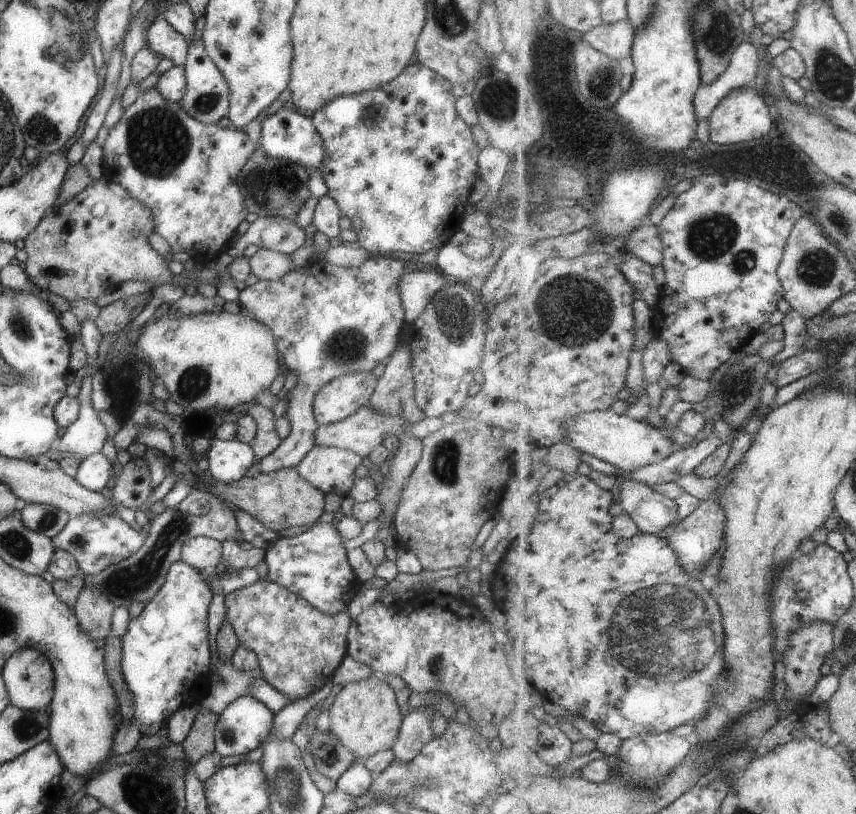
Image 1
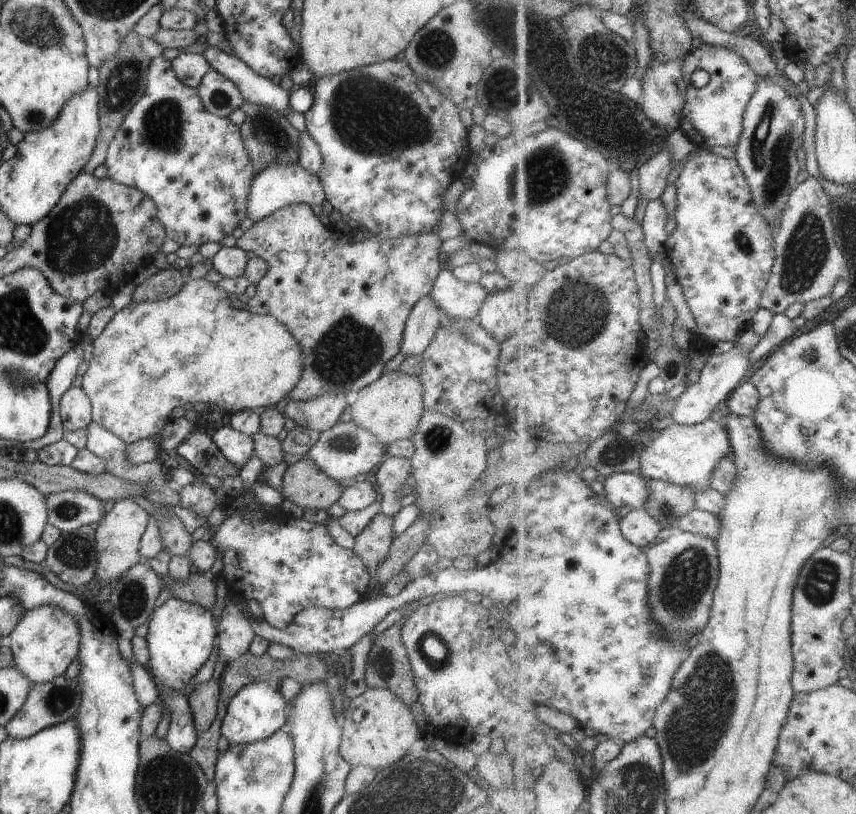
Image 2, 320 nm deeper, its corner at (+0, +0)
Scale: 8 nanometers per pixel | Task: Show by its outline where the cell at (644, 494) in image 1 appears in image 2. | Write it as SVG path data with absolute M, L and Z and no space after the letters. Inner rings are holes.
M640 472L615 473L605 478L605 501L615 509L630 506L643 509L650 497L648 479Z

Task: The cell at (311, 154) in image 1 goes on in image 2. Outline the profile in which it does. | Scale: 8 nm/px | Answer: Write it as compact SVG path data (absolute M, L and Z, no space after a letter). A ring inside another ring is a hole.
M205 45L205 52L202 55L209 63L211 70L220 72L234 82L244 101L272 108L284 116L285 109L289 109L288 97L290 94L286 90L283 90L278 84L274 84L271 79L253 72L237 57Z

